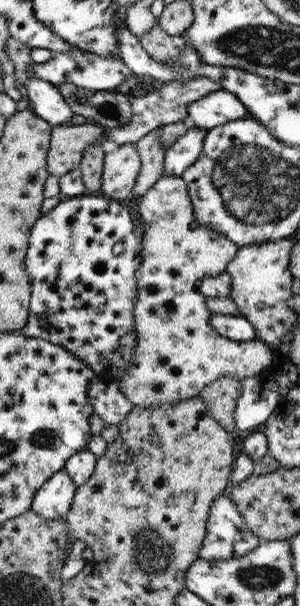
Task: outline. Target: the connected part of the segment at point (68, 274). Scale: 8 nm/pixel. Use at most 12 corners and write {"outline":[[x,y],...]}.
{"outline":[[60,201],[33,224],[19,334],[95,373],[135,348],[129,207]]}

